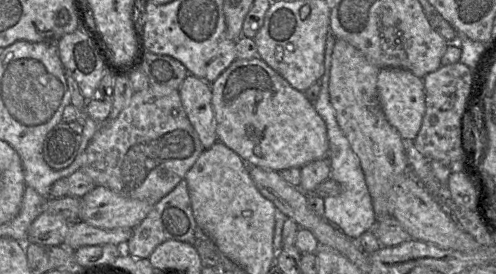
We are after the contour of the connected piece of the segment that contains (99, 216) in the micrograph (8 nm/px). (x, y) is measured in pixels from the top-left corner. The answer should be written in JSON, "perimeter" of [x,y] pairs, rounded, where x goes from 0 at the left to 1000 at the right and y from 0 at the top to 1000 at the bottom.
{"perimeter":[[[196,679],[161,723],[159,803],[204,836],[272,832],[315,741],[244,715],[222,690]]]}

